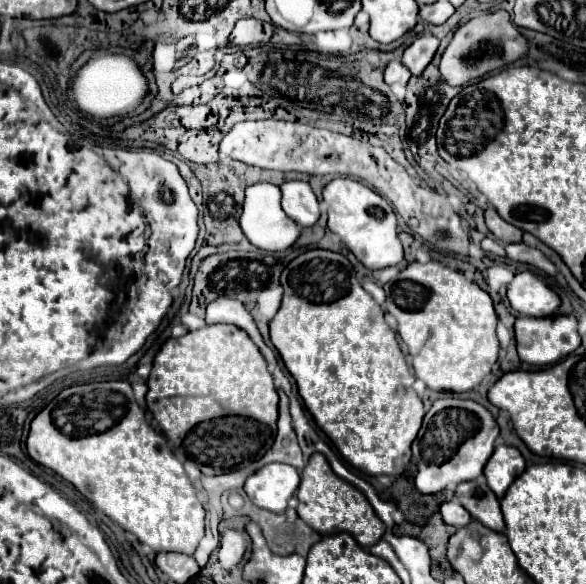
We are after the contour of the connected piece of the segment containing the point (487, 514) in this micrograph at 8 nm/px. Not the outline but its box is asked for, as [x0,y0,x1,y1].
[456,477,504,533]

